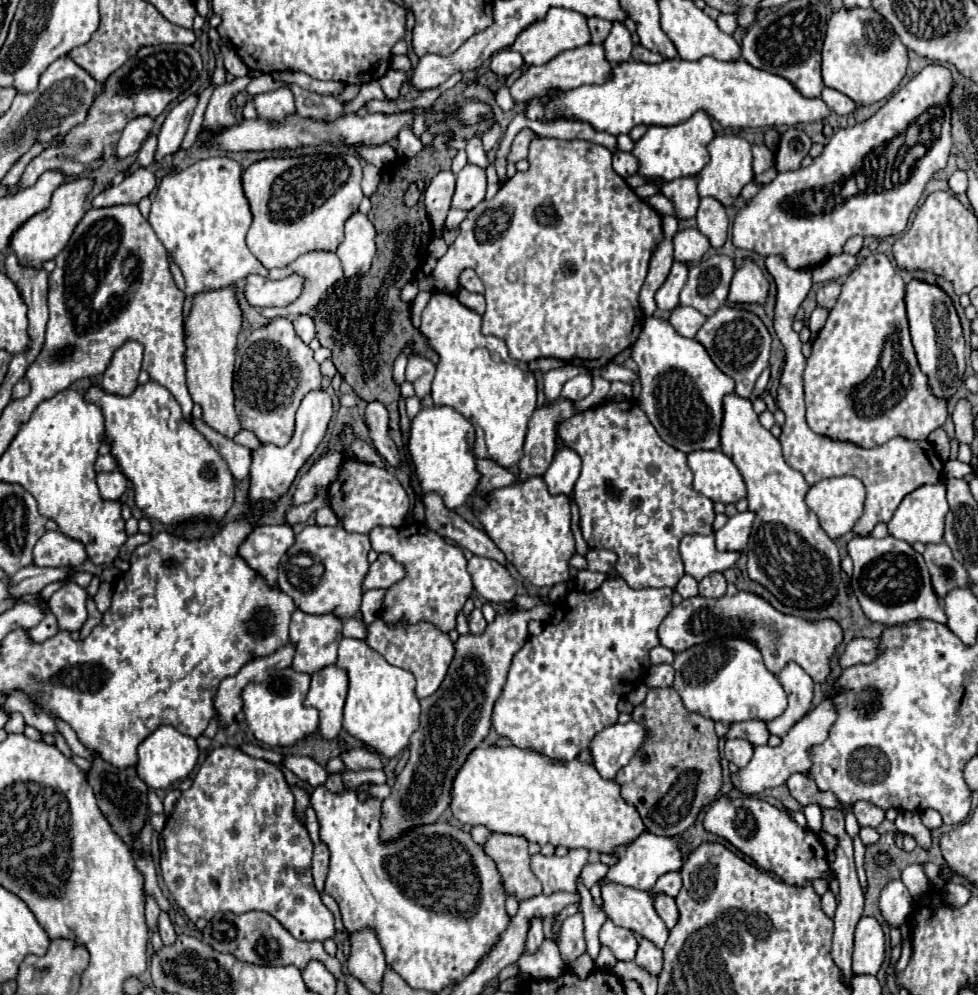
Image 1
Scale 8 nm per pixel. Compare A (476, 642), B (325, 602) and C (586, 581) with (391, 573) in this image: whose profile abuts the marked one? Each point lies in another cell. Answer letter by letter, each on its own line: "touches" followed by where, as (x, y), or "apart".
A: apart
B: touches (365, 575)
C: apart

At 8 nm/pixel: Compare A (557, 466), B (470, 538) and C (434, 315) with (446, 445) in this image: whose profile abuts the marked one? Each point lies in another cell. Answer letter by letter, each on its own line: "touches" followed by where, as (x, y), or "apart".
A: apart
B: touches (441, 499)
C: touches (465, 419)

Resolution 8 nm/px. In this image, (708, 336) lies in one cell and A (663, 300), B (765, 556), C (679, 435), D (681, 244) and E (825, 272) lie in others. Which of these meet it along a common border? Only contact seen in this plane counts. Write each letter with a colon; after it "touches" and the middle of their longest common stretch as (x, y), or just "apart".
A: apart
B: touches (740, 396)
C: touches (715, 363)
D: apart
E: apart

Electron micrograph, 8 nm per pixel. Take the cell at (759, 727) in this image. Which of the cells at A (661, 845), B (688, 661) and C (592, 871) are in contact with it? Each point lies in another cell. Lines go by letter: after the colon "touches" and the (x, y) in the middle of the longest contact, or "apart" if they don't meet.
A: apart
B: touches (747, 720)
C: apart

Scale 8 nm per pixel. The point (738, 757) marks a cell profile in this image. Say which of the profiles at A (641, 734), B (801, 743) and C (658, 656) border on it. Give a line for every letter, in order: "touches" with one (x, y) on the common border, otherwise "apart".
A: apart
B: touches (749, 760)
C: apart

